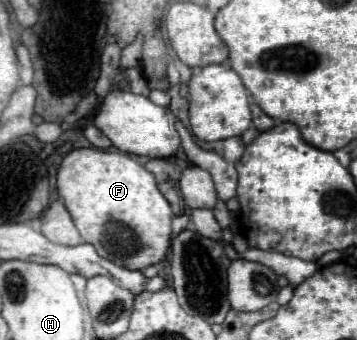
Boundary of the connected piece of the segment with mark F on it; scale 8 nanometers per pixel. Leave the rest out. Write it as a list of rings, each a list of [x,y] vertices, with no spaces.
[[[95,147],[76,148],[61,161],[57,173],[57,193],[67,205],[67,211],[73,217],[75,227],[79,229],[85,243],[91,243],[97,253],[113,263],[131,269],[143,271],[149,265],[157,265],[169,257],[171,247],[171,205],[159,191],[153,173],[145,169],[150,158],[123,153],[115,148],[109,150]]]

